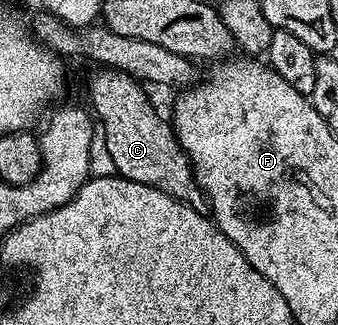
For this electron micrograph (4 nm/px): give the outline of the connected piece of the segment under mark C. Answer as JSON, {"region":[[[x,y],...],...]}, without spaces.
{"region":[[[96,70],[88,80],[88,100],[95,119],[104,129],[104,144],[114,158],[119,175],[127,180],[154,184],[158,190],[178,198],[194,210],[207,213],[210,205],[192,175],[192,163],[176,141],[176,131],[167,119],[156,113],[148,101],[145,85],[119,70]]]}

